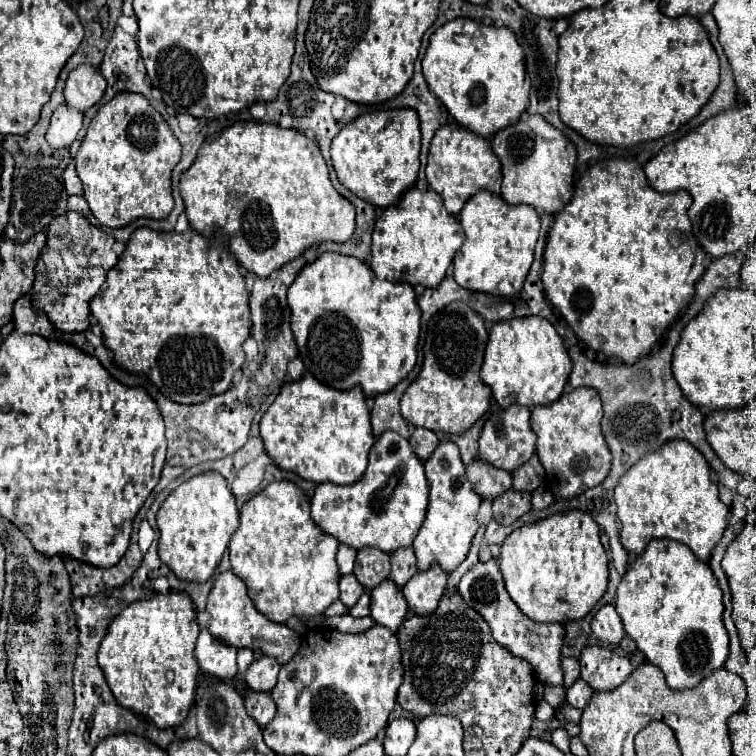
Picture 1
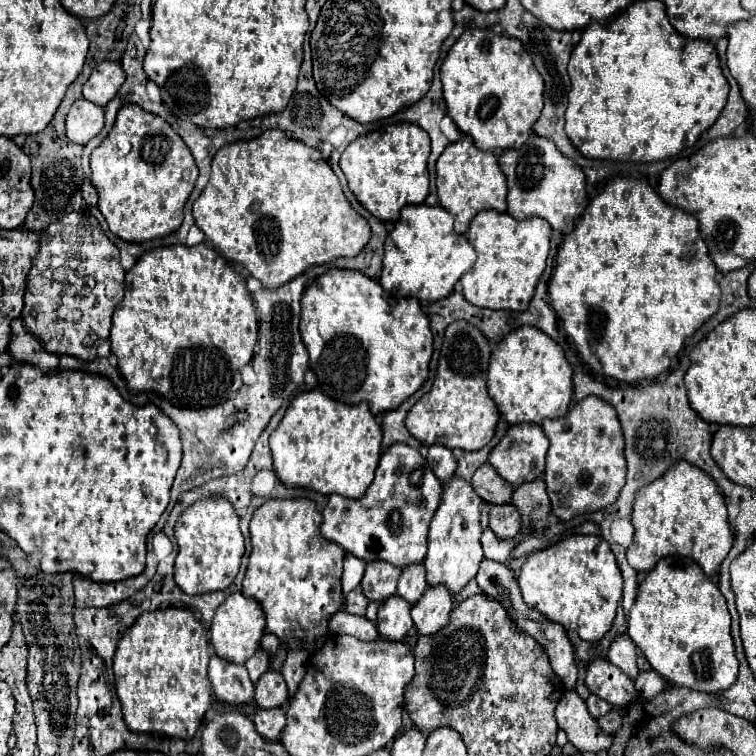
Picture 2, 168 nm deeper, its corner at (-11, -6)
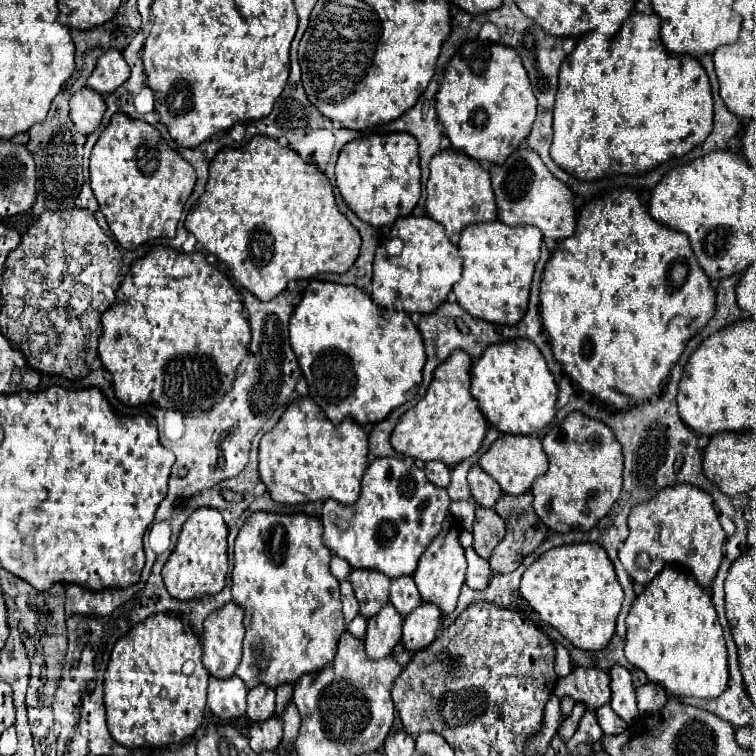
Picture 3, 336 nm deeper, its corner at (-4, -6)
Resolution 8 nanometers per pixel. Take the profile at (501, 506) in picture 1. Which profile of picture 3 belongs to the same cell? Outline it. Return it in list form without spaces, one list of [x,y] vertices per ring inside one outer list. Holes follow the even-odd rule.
[[[478,506],[472,534],[474,534],[474,550],[488,560],[496,544],[504,538],[504,522],[492,508]]]

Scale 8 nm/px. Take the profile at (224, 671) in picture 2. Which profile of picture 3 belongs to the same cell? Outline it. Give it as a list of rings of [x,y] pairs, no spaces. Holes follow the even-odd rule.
[[[236,674],[232,678],[209,677],[208,708],[222,720],[232,720],[246,712],[246,694],[248,688]]]

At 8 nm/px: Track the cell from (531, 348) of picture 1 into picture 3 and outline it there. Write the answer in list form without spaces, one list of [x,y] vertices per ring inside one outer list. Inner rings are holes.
[[[516,338],[508,342],[492,344],[484,350],[484,354],[472,366],[472,396],[478,400],[482,414],[486,420],[496,426],[504,434],[534,434],[546,428],[556,416],[556,400],[558,400],[558,386],[554,382],[548,364],[538,350],[538,346],[528,338]]]

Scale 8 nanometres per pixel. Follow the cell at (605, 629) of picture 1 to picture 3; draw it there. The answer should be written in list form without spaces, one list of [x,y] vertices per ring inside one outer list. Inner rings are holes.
[[[614,664],[610,668],[610,678],[612,678],[612,700],[610,706],[612,710],[626,722],[634,724],[638,720],[638,708],[636,708],[636,694],[634,686],[630,680],[630,672],[622,668],[620,664]]]

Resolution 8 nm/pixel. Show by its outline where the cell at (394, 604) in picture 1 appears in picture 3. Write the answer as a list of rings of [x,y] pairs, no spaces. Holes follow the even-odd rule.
[[[388,602],[382,610],[368,620],[366,630],[366,654],[372,660],[380,660],[392,654],[392,648],[402,638],[402,616]]]

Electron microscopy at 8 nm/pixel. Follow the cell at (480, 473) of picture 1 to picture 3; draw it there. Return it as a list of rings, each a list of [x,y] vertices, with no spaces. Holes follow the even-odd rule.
[[[478,464],[470,468],[468,484],[472,490],[472,498],[484,508],[492,508],[502,494],[502,488],[498,486],[498,482],[492,476],[488,476]]]

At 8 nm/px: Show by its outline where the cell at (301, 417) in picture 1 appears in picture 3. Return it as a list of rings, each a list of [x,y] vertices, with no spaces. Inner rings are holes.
[[[304,396],[302,400],[290,404],[280,422],[260,440],[260,466],[258,466],[260,480],[266,484],[270,496],[280,504],[304,504],[326,498],[334,498],[342,504],[352,504],[360,494],[360,482],[366,468],[368,468],[368,434],[364,426],[360,426],[354,418],[346,418],[340,424],[330,422],[310,396]]]

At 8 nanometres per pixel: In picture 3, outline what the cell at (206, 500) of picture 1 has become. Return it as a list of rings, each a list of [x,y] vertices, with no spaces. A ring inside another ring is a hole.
[[[202,506],[184,522],[176,548],[162,568],[162,580],[168,592],[178,600],[194,600],[198,594],[212,596],[224,588],[228,572],[228,526],[216,508]]]

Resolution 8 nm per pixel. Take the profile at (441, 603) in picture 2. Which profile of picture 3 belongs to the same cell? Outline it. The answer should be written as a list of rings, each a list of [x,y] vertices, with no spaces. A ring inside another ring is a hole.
[[[422,602],[416,610],[404,618],[404,648],[410,652],[424,650],[436,638],[442,612],[432,602]]]

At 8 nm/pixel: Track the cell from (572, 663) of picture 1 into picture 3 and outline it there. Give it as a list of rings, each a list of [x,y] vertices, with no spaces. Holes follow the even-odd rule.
[[[576,703],[572,710],[572,713],[567,719],[562,728],[558,731],[558,735],[565,741],[570,740],[578,728],[578,724],[584,715],[586,708],[582,703]]]

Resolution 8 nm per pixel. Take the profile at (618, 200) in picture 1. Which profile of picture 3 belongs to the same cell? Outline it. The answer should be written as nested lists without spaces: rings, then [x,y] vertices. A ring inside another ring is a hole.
[[[614,190],[612,193],[604,195],[598,199],[588,201],[579,211],[576,225],[576,234],[572,238],[566,238],[560,242],[560,248],[552,254],[552,258],[546,262],[544,272],[542,272],[542,286],[540,286],[540,316],[544,330],[548,334],[554,358],[562,362],[566,374],[582,388],[588,390],[590,394],[598,396],[604,400],[608,406],[616,406],[618,410],[630,408],[638,404],[640,400],[652,398],[656,392],[660,392],[662,384],[668,380],[668,374],[672,366],[678,362],[680,354],[684,352],[686,342],[706,326],[706,322],[714,314],[714,290],[710,286],[708,276],[700,268],[700,264],[694,258],[694,252],[690,248],[690,240],[684,232],[668,228],[660,222],[656,222],[650,214],[648,208],[642,204],[639,194],[629,190]]]

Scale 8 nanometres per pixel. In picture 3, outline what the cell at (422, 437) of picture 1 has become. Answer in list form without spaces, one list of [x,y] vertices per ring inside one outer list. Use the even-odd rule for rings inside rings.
[[[440,460],[426,462],[424,472],[426,472],[426,478],[428,478],[432,484],[440,486],[440,488],[446,488],[446,486],[450,484],[450,468],[448,468],[444,462],[440,462]]]

